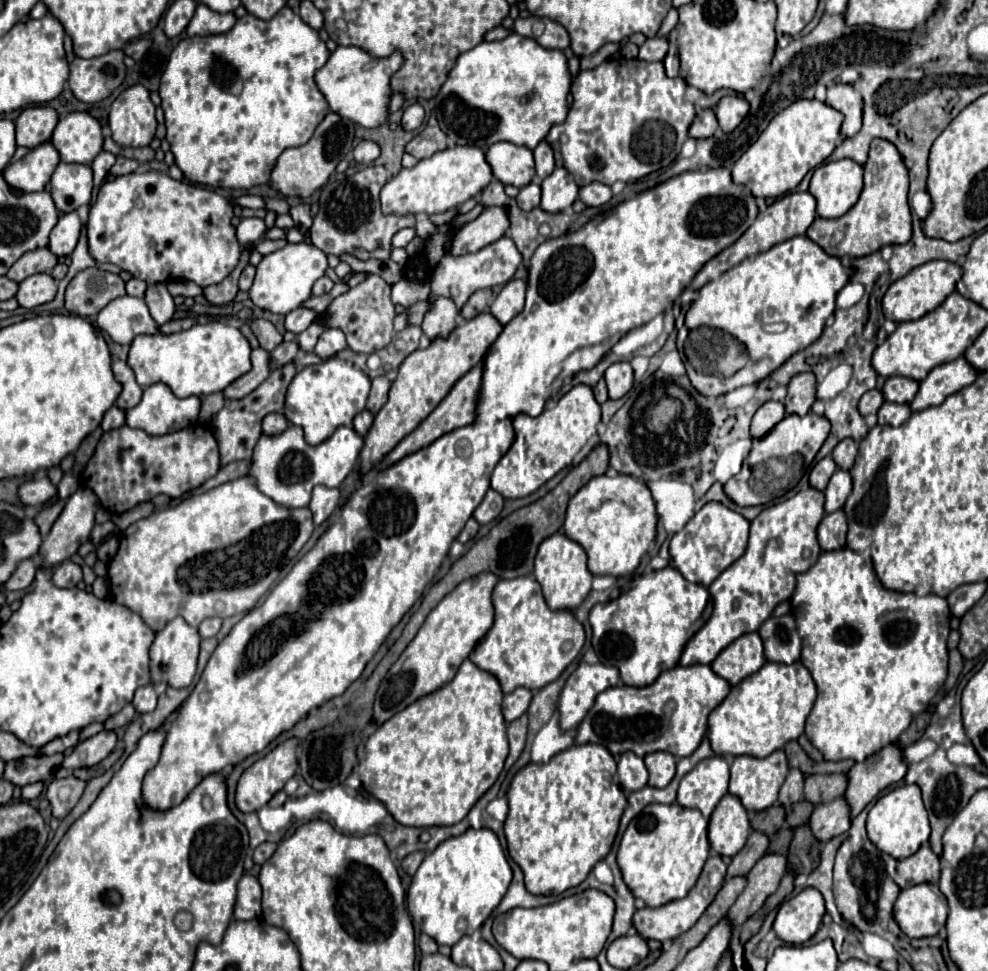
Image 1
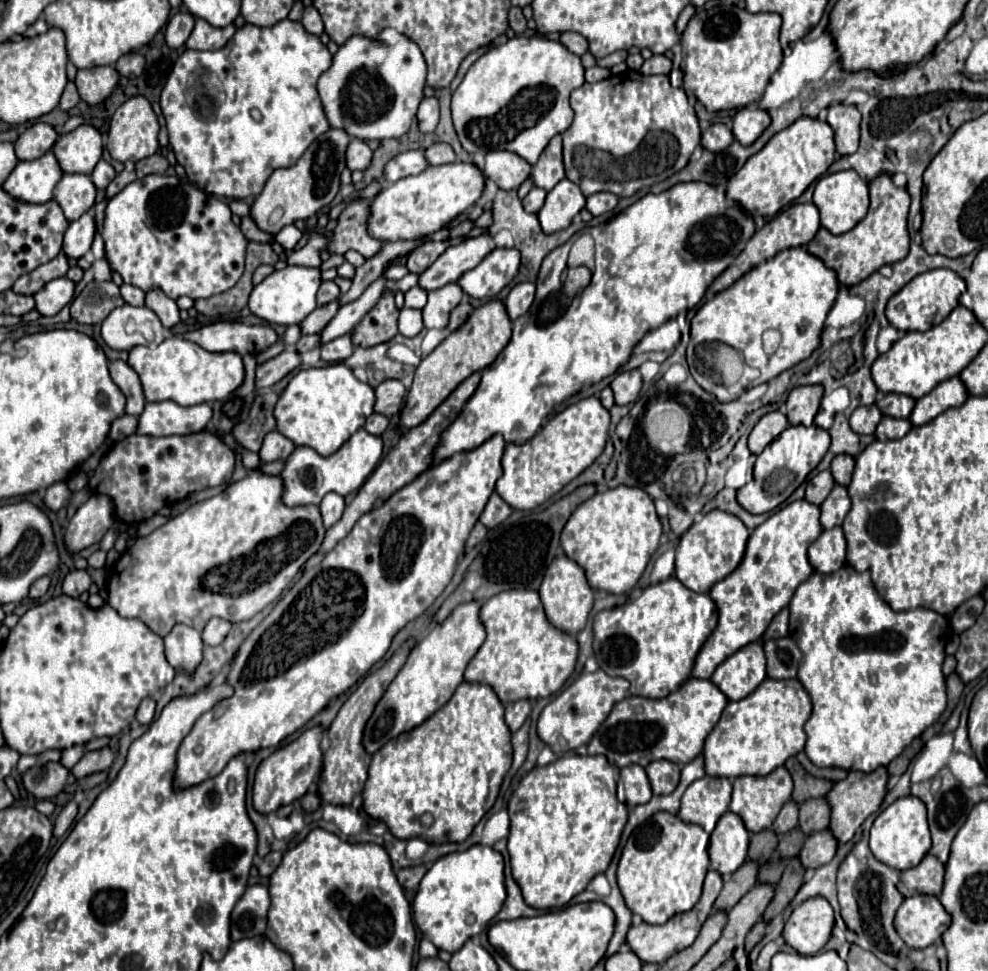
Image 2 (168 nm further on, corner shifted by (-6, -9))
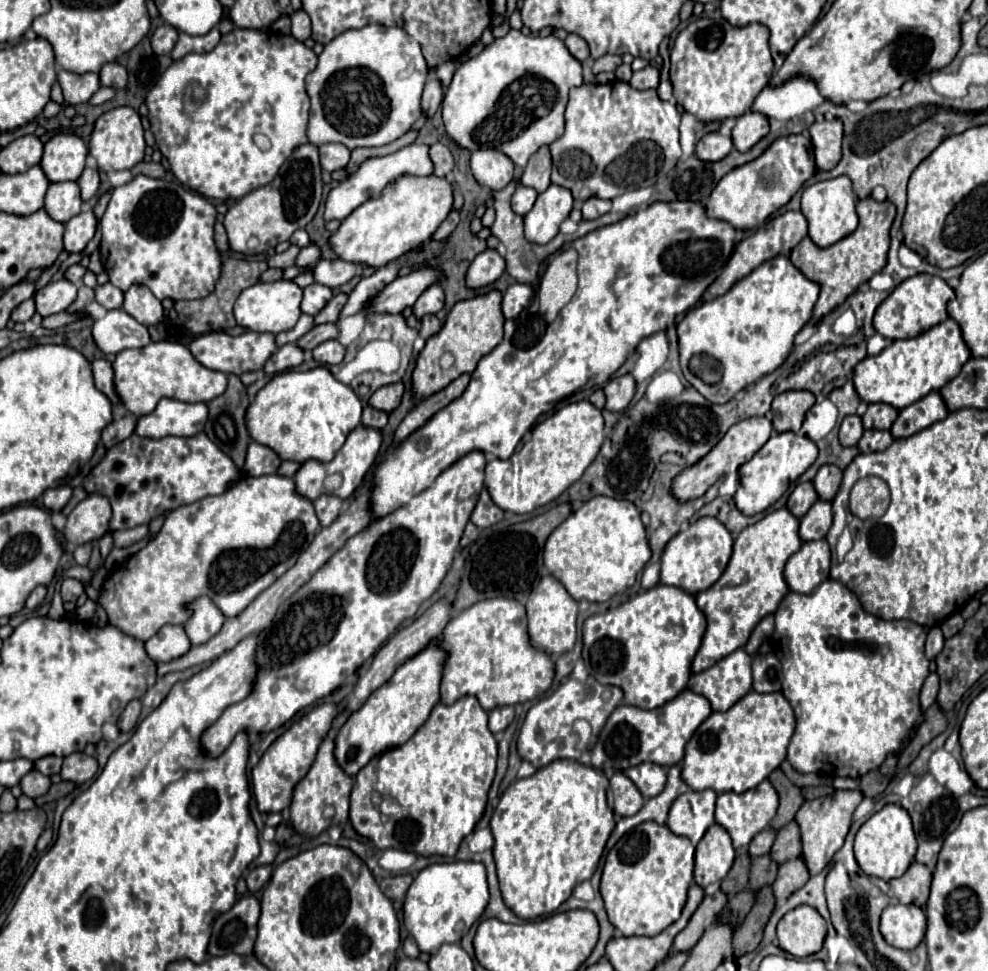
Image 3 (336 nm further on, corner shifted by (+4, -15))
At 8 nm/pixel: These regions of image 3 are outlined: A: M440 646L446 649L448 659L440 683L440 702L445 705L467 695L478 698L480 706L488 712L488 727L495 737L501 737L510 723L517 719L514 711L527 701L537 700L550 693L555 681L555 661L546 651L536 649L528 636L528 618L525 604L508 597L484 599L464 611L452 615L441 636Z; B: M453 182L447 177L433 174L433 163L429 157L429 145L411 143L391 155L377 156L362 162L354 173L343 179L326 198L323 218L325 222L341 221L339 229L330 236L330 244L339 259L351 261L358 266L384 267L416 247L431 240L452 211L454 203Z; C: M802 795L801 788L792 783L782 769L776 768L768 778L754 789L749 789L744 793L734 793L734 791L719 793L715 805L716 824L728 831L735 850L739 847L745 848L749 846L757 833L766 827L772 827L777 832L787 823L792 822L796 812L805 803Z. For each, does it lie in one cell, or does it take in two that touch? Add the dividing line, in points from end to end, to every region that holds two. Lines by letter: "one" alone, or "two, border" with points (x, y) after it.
A: two, border (516, 707), (514, 705), (496, 706), (488, 712)
B: two, border (433, 174), (402, 174), (396, 177), (377, 197), (362, 202), (341, 221)
C: two, border (768, 778), (778, 796), (777, 809), (768, 824), (769, 826)

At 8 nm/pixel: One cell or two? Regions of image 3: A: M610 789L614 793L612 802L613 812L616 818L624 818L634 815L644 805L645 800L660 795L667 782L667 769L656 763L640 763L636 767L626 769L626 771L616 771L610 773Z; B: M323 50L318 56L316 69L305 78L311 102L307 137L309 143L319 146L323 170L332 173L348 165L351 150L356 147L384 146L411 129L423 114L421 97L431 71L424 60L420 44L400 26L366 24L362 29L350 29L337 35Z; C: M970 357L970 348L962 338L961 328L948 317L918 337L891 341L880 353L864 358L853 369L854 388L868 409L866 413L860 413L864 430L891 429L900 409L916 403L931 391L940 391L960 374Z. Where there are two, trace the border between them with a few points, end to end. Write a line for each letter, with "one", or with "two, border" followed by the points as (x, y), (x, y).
A: two, border (623, 773), (633, 782), (645, 799)
B: two, border (319, 146), (326, 142), (341, 142), (351, 149)
C: two, border (865, 405), (871, 402), (885, 402), (898, 410)

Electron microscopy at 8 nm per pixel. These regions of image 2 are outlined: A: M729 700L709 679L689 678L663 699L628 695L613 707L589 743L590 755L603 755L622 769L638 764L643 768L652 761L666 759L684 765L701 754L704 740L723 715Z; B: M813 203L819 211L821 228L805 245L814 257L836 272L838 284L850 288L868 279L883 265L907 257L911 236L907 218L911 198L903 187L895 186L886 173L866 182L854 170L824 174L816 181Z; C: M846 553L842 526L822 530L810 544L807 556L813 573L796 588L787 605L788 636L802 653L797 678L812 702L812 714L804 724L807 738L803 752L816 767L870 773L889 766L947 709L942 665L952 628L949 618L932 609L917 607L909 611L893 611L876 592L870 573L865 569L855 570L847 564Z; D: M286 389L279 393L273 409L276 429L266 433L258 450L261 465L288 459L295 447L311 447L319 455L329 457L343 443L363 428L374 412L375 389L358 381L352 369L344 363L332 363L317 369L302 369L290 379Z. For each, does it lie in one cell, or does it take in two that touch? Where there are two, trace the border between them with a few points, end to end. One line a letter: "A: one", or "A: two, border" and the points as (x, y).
A: one
B: two, border (869, 182), (868, 210), (858, 222), (840, 234), (833, 234), (825, 227), (821, 227)
C: two, border (846, 564), (844, 563), (836, 571), (828, 574), (822, 574), (817, 571), (813, 572)
D: two, border (274, 430), (279, 431), (296, 446)

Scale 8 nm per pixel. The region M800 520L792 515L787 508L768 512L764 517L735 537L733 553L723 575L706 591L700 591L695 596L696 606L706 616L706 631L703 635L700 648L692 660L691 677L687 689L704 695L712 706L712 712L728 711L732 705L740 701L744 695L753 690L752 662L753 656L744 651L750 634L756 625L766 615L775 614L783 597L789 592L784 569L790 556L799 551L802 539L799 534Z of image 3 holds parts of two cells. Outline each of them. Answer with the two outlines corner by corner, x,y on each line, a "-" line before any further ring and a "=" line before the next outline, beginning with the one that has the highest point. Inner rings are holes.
780,508
766,513
758,522
746,527
735,537
733,553
723,575
709,589
700,591
695,596
696,606
706,616
707,626
700,648
698,648
694,660
692,660
691,674
709,669
736,649
746,646
750,634
760,620
766,615
775,614
783,597
789,592
784,577
784,569
790,556
799,551
802,546
803,541
800,538
799,530
800,520
792,515
787,508
=
743,648
736,649
709,669
691,674
687,689
699,695
704,695
712,706
712,712
728,711
732,705
735,705
744,695
753,690
752,662
753,656
747,651
744,651

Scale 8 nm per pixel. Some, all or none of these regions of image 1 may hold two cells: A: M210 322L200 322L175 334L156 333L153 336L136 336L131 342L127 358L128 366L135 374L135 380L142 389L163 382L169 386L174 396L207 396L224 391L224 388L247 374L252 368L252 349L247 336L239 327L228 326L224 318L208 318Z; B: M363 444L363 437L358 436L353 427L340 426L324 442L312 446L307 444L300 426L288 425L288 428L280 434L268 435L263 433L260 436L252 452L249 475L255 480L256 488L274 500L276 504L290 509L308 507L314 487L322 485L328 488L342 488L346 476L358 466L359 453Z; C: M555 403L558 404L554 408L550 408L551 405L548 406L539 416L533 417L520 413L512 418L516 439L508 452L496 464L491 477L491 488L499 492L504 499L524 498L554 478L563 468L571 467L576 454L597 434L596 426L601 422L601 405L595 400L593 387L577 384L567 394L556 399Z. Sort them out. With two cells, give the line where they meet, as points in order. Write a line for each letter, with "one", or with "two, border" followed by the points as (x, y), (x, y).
A: one
B: one
C: one

